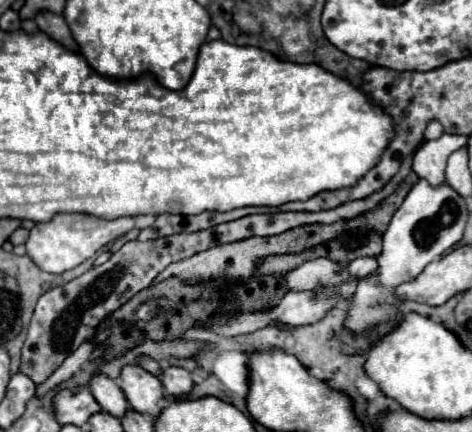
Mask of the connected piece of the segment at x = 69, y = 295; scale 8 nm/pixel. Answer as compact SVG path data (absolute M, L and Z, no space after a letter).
M412 157L404 159L400 171L390 179L388 185L384 185L384 189L372 193L366 199L344 203L336 209L318 211L318 213L248 215L248 217L242 217L238 221L222 223L222 225L216 225L214 229L204 229L204 231L198 231L198 233L180 233L180 235L170 235L170 237L144 241L144 243L140 243L140 241L124 243L116 253L112 253L112 257L104 265L92 267L84 275L72 279L70 283L66 283L62 287L54 287L54 289L46 291L38 299L34 317L30 321L30 327L28 327L28 337L26 337L24 347L22 347L20 373L30 377L36 385L44 383L62 365L62 361L70 353L74 353L74 349L78 349L78 345L82 345L82 341L88 341L90 337L94 337L94 329L102 321L106 321L106 317L110 317L114 311L118 311L136 293L146 289L154 281L154 277L162 269L166 269L166 265L170 265L174 261L182 261L186 257L192 257L194 253L200 253L200 251L206 251L206 249L212 249L212 247L218 247L218 245L242 241L246 237L272 237L272 235L284 233L284 231L300 227L300 225L314 225L314 223L326 223L328 225L328 223L336 223L336 221L348 221L348 219L354 219L358 215L364 215L368 211L374 211L408 177L408 173L412 171L410 165L412 165Z

